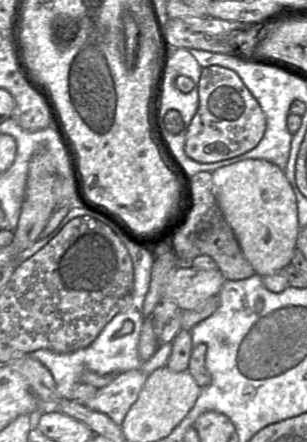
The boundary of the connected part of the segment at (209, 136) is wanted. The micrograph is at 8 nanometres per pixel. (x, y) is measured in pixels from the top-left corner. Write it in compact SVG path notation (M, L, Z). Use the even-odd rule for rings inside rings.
M217 65L202 68L198 94L198 109L185 139L187 156L199 163L214 163L240 156L259 144L266 130L266 117L234 71Z

